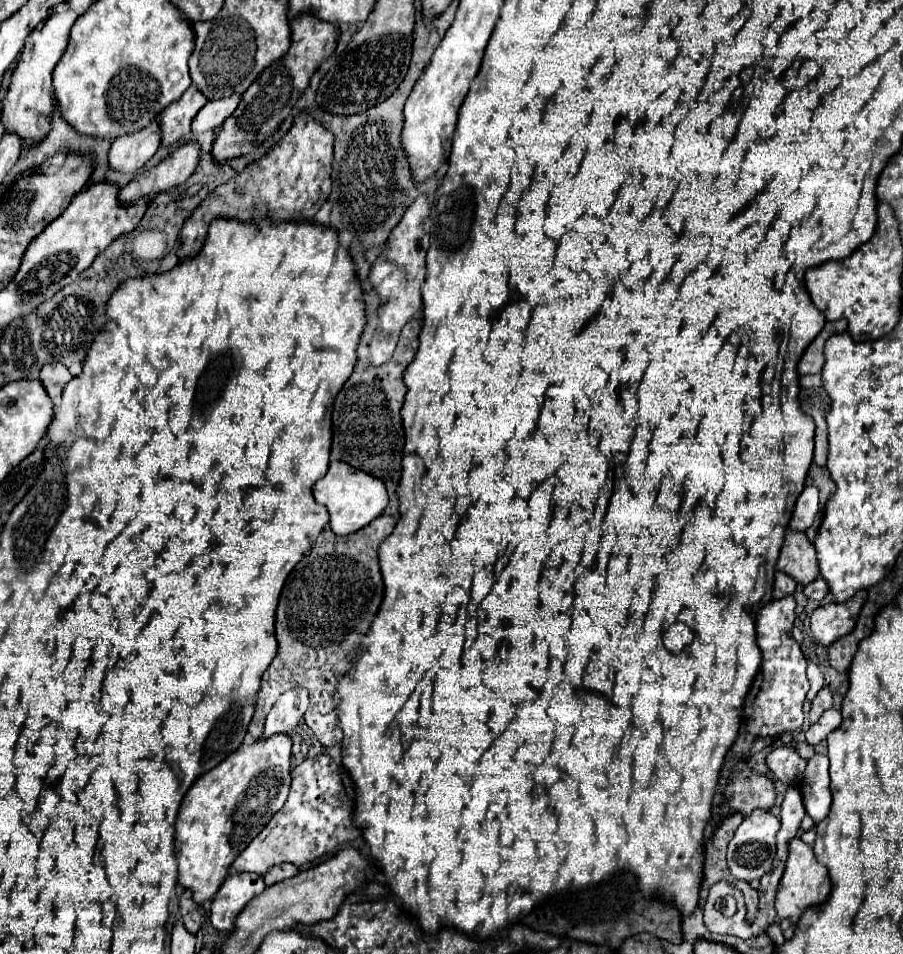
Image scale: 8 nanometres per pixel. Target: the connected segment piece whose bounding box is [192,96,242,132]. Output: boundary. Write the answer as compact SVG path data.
M226 96L224 100L210 100L192 120L194 132L206 132L210 128L222 126L222 122L236 110L242 96Z

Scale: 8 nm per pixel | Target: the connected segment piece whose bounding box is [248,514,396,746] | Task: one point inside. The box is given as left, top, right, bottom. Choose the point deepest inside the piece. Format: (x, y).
(329, 601)

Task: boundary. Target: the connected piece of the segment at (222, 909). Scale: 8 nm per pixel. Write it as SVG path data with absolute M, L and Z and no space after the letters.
M248 872L228 874L212 900L212 914L210 914L212 926L216 930L230 932L234 928L234 920L240 914L240 910L264 888L266 886L262 876Z

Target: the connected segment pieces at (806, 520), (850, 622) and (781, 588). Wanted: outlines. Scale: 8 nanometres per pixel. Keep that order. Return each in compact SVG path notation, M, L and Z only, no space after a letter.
M806 486L796 502L796 508L790 520L790 528L798 532L808 530L816 514L818 514L818 490L814 486Z
M864 590L852 596L848 604L830 602L830 604L822 604L820 608L816 608L810 616L810 628L812 628L816 642L828 648L836 638L850 634L856 626L856 620L866 602L866 596L868 592Z
M776 572L776 582L774 582L774 598L784 598L788 594L794 594L796 592L796 580L782 574L782 572Z

